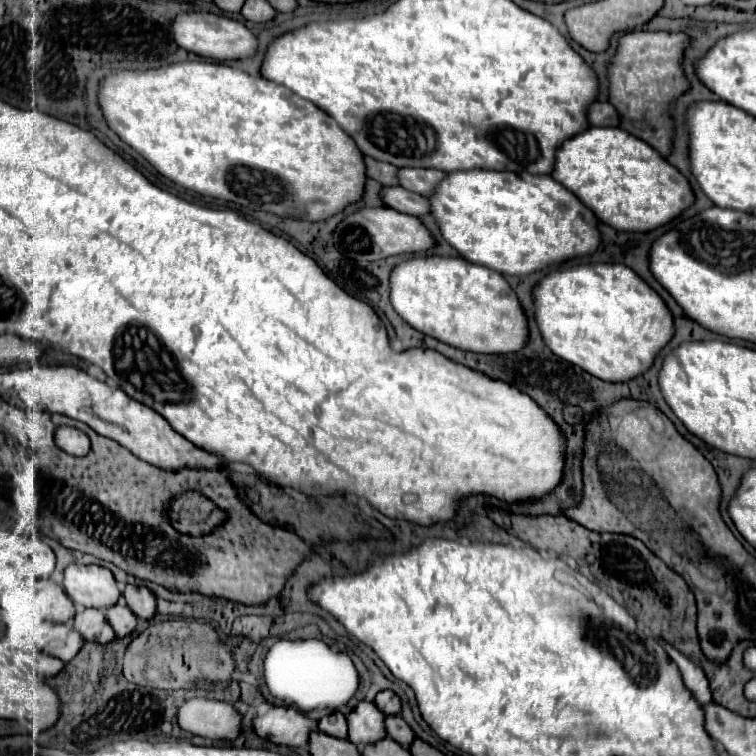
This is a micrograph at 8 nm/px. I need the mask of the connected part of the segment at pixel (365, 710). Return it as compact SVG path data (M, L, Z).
M366 700L360 702L356 710L348 714L348 726L350 726L348 740L356 746L366 746L382 740L384 736L388 736L384 728L384 718L386 716L376 708L376 704Z

